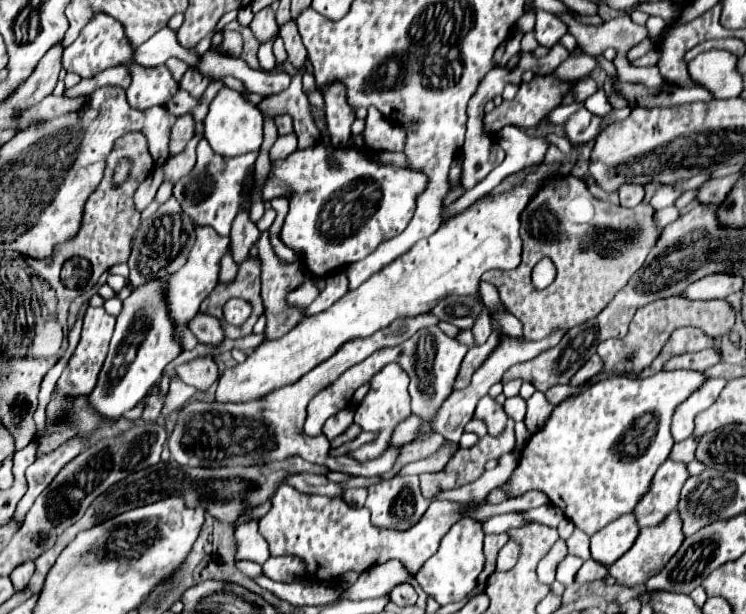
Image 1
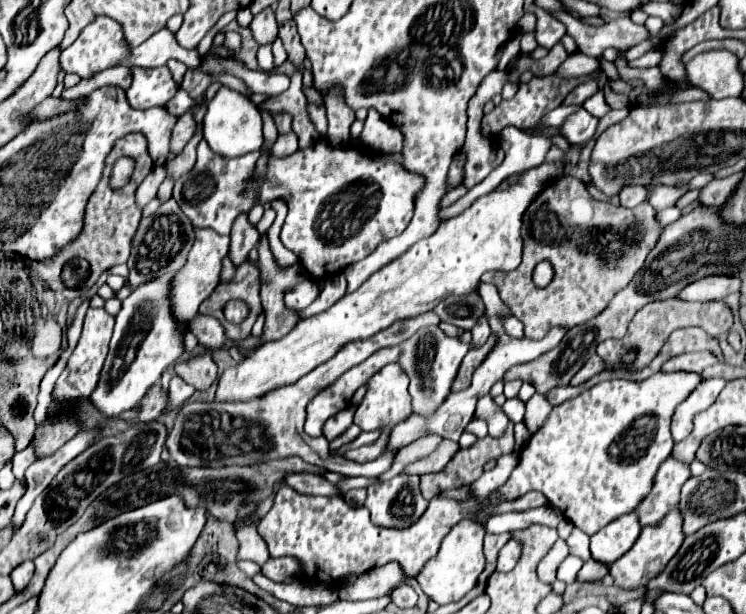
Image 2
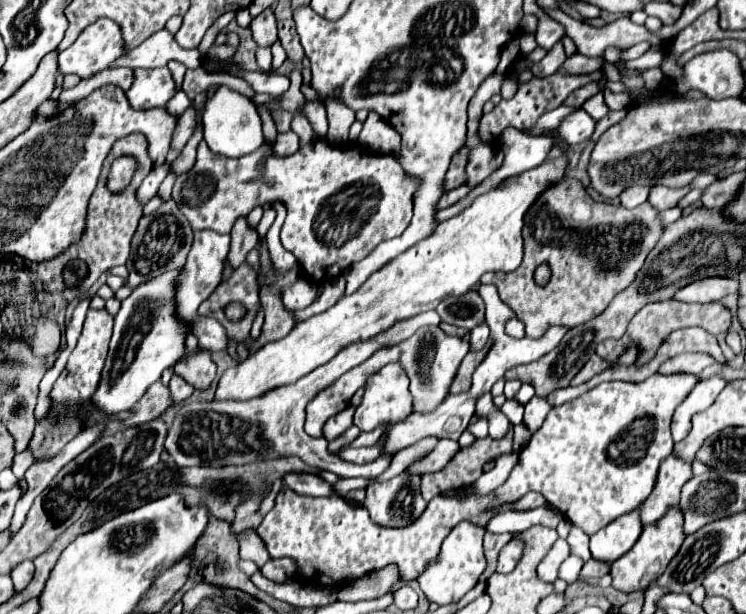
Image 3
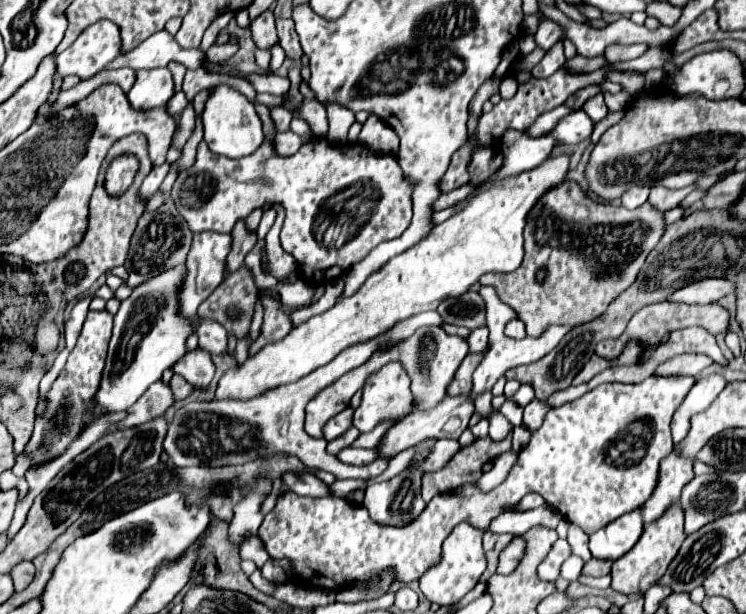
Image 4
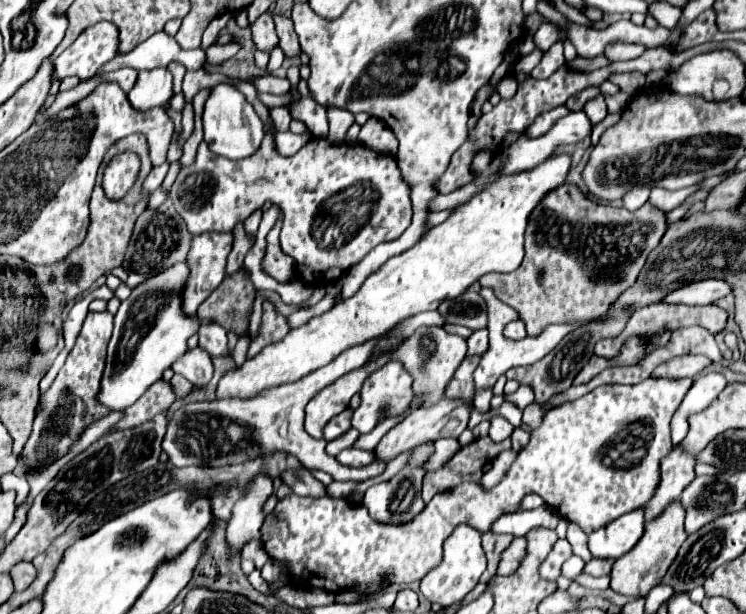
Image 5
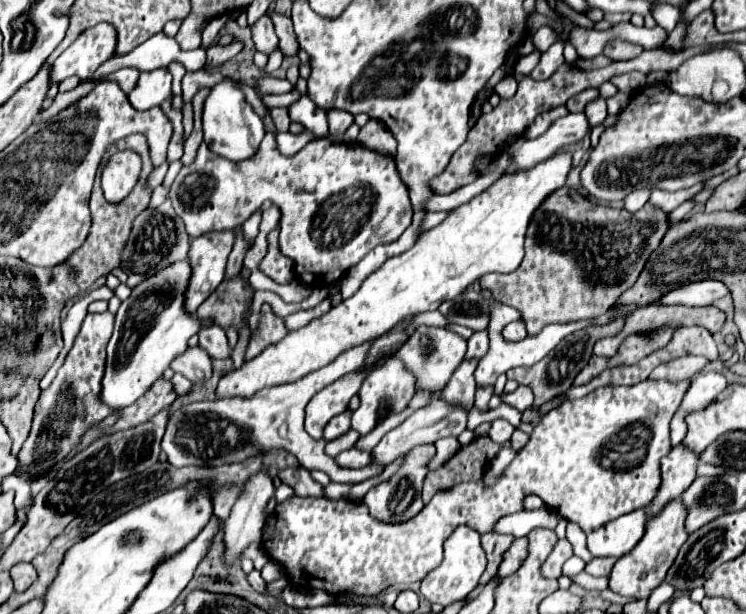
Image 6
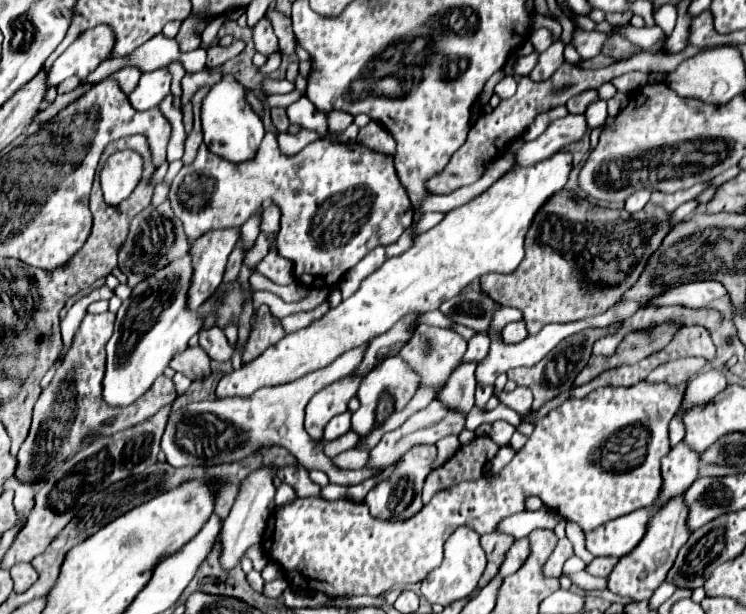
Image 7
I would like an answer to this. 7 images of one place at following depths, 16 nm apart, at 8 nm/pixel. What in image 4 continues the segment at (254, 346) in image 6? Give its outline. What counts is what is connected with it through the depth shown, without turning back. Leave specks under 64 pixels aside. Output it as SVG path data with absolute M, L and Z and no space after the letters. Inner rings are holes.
M264 298L262 308L264 308L264 320L262 320L260 336L256 340L252 340L252 344L248 348L248 356L254 356L256 352L260 352L270 342L282 340L292 328L290 326L290 316L280 312L278 304L272 298Z

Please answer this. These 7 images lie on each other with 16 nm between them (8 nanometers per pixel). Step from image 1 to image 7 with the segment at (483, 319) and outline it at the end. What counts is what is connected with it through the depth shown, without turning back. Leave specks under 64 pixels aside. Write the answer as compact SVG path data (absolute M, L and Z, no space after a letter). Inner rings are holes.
M476 334L470 342L468 342L468 350L466 354L462 356L460 362L474 362L474 364L480 364L484 360L484 356L488 354L488 348L490 348L490 340L486 334Z

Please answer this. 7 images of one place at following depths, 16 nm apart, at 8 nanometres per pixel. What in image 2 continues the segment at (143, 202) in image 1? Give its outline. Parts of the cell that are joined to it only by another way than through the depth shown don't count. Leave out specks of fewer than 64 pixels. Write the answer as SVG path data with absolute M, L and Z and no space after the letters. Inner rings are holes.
M155 166L136 191L135 200L140 209L143 209L155 198L158 188L164 179L165 170L163 166Z

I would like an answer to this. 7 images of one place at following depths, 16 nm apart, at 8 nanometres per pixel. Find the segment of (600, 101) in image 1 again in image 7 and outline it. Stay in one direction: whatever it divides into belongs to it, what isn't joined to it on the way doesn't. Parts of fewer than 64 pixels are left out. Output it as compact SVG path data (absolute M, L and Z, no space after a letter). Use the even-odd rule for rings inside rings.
M598 100L596 104L590 104L590 106L588 106L588 112L586 112L584 116L586 116L586 122L588 122L588 128L590 128L590 130L594 130L594 128L604 128L606 118L608 118L606 102L604 102L604 100Z

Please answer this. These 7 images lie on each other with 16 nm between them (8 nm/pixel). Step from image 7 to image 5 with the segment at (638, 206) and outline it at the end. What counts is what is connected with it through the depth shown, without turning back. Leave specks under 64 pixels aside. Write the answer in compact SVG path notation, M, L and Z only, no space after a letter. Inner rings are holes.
M632 188L624 198L622 198L622 204L626 210L638 210L644 206L644 202L648 202L648 196L650 196L650 188Z

